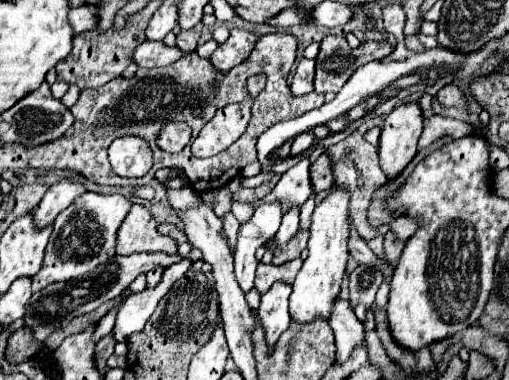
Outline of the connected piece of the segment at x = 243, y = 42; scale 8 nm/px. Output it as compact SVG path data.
M232 28L230 38L216 48L216 52L210 56L210 60L214 62L214 66L220 72L228 72L230 68L238 66L240 62L244 62L250 56L250 52L256 46L256 40L258 40L256 34L252 34L248 30Z

